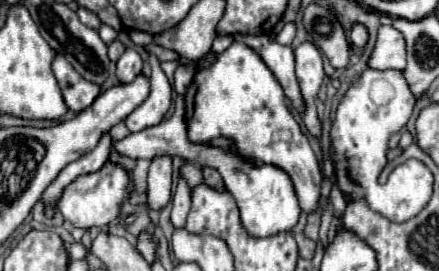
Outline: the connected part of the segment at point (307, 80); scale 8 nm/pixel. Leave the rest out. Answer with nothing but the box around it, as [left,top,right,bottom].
[295,42,325,136]

